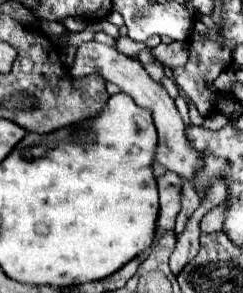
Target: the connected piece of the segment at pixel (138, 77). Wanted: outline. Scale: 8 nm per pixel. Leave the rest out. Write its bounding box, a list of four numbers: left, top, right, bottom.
[69,40,203,186]

